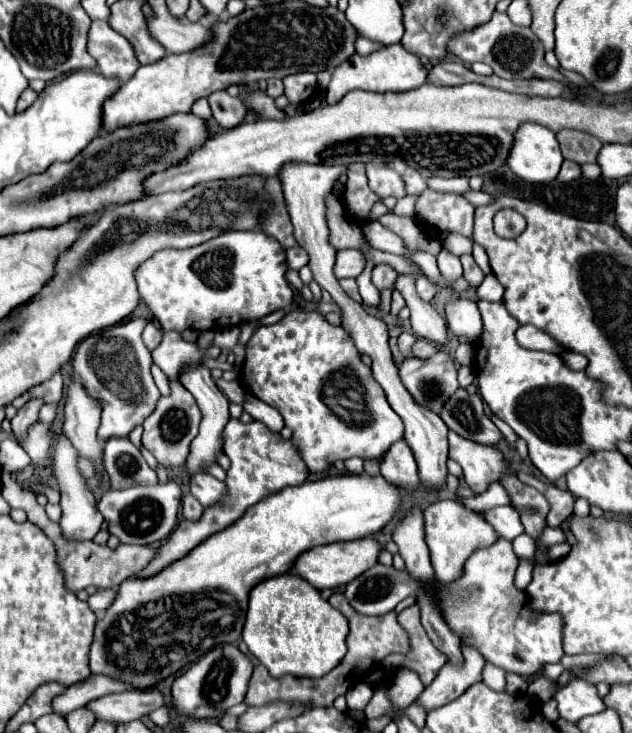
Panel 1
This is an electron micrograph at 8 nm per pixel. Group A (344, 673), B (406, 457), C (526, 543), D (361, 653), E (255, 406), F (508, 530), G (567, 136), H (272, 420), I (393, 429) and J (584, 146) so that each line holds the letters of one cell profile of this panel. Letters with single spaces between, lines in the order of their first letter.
A D
B
C
E H
F
G J
I

